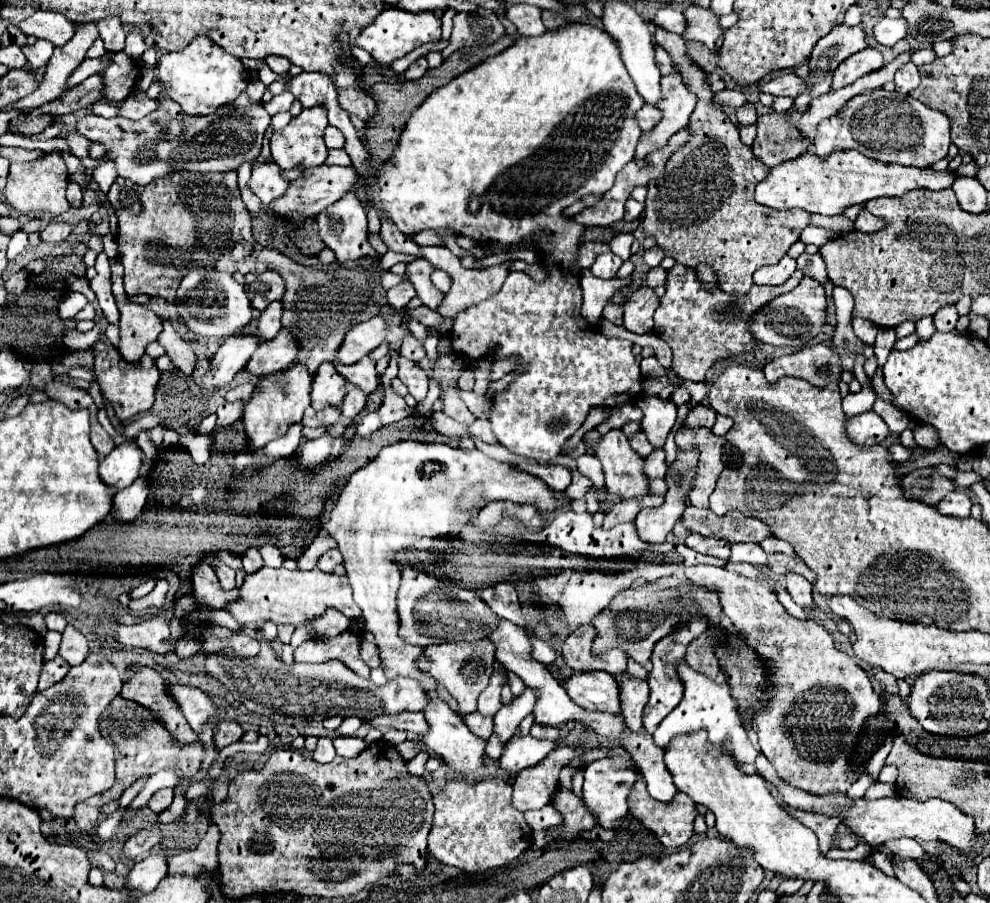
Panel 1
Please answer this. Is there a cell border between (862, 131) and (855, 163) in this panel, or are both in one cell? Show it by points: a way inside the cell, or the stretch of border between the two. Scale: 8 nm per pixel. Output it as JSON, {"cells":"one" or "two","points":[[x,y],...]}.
{"cells":"two","points":[[813,150],[820,157],[830,156],[836,151],[856,150],[869,158],[880,160],[887,164],[900,164],[901,166],[920,169],[932,168]]}

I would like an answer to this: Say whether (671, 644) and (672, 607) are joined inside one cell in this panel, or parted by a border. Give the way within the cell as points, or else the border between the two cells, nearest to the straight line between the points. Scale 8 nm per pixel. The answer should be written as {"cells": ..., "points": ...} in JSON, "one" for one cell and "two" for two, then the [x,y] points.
{"cells":"two","points":[[650,660],[655,644],[678,627],[680,623],[688,622],[696,615],[701,615],[712,627]]}

